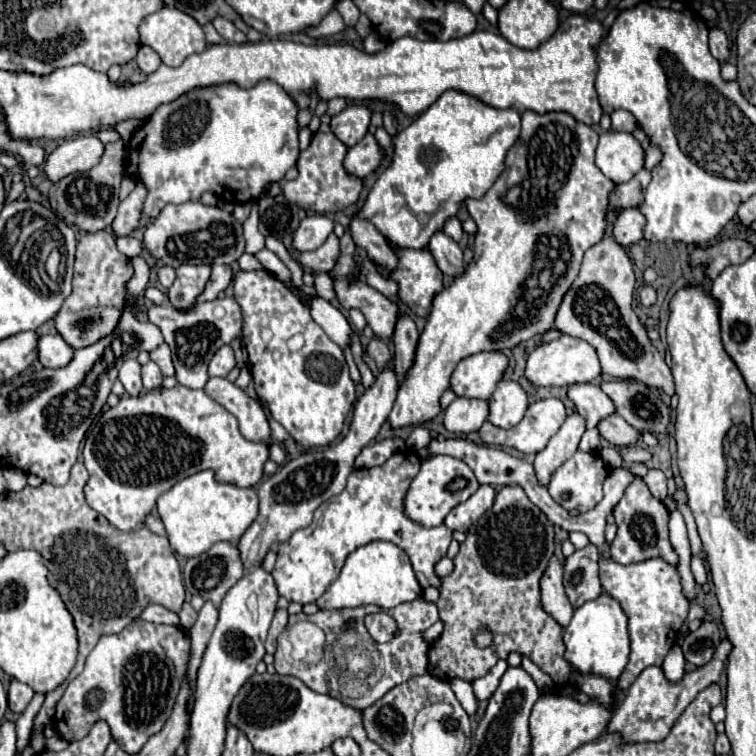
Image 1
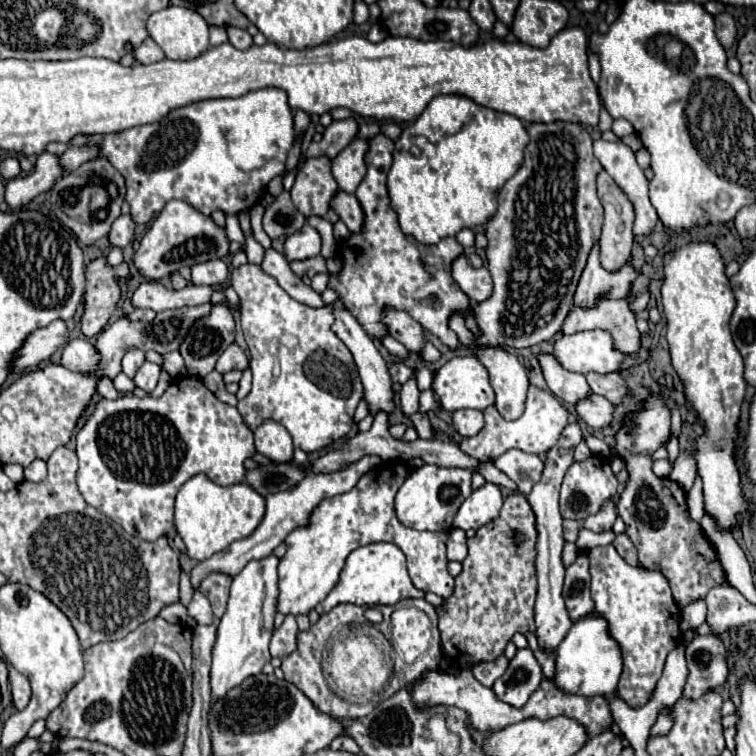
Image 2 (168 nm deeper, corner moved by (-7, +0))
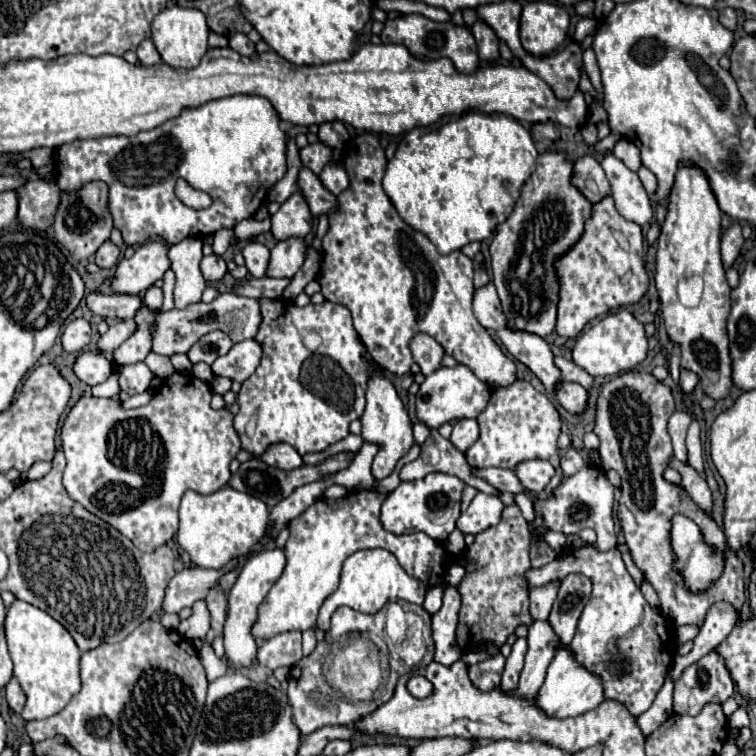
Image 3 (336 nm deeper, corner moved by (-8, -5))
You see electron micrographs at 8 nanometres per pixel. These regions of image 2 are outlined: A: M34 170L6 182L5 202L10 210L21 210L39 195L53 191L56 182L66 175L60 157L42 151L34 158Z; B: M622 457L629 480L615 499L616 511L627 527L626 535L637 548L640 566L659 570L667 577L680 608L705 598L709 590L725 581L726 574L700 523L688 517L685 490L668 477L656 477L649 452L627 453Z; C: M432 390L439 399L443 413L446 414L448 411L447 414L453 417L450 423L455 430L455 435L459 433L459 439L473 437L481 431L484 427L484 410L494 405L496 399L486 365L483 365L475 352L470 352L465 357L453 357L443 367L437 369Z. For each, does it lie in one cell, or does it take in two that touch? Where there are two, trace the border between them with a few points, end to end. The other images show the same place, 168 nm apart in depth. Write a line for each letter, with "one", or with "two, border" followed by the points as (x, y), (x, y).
A: one
B: one
C: two, border (483, 410), (470, 407), (456, 408), (449, 413)

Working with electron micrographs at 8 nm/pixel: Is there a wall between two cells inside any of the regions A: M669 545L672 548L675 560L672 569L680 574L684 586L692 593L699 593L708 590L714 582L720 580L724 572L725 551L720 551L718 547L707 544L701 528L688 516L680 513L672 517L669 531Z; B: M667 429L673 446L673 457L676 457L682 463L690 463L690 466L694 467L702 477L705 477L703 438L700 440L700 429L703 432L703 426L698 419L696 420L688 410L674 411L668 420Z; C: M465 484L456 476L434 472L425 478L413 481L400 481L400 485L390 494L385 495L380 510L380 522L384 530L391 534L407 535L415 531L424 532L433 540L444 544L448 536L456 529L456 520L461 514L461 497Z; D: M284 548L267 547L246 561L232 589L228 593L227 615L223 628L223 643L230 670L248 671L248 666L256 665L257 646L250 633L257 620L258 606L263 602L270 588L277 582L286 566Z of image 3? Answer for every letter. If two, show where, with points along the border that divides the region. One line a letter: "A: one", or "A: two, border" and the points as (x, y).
A: one
B: two, border (694, 418), (687, 427), (684, 438), (687, 462)
C: one
D: one

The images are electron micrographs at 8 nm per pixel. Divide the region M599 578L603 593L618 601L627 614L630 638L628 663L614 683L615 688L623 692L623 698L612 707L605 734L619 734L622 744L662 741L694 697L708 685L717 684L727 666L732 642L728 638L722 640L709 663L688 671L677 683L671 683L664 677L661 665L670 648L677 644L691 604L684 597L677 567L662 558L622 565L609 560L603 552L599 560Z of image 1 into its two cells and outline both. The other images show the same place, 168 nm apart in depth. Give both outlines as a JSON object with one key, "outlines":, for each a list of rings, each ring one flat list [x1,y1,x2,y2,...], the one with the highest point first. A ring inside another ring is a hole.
{"outlines":[[[603,552,599,560,599,578,603,593,618,601,628,618,630,656,624,672,614,683,617,690,626,692,644,669,662,665,670,648,677,644,691,602,684,597,677,567,672,567,662,558,622,565,609,560]],[[728,638,722,640,709,663,695,668,694,671,688,671,677,683,666,680,661,666,644,669,636,681,632,682,628,691,623,692,623,698,618,699,616,705,612,707,612,717,606,725,605,734,619,734,622,744,664,740,694,697,708,685,717,684,720,674,727,666,727,659,732,649,732,642]]]}

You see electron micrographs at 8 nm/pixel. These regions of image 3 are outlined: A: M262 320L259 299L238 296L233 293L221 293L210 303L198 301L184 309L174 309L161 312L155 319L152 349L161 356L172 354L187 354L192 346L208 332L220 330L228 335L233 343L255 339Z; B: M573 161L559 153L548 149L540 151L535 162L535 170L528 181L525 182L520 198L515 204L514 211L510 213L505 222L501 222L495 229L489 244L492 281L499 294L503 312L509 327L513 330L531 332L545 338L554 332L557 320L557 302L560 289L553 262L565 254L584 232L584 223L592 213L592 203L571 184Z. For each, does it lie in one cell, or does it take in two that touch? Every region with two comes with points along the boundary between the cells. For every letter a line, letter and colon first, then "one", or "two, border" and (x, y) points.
A: one
B: one

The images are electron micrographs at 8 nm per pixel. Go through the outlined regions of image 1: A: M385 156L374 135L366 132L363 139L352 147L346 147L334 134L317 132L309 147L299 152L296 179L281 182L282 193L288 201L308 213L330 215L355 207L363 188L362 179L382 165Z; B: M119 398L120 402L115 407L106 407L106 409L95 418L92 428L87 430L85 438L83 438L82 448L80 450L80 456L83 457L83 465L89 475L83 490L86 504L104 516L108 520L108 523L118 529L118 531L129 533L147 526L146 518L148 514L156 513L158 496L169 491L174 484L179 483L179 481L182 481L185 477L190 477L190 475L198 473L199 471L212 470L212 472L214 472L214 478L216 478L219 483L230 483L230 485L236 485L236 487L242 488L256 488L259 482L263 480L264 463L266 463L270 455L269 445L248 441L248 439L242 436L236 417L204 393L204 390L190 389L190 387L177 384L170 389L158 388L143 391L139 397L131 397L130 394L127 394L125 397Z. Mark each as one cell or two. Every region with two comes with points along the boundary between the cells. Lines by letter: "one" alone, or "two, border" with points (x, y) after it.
A: two, border (349, 148), (343, 157), (343, 168), (361, 180)
B: one

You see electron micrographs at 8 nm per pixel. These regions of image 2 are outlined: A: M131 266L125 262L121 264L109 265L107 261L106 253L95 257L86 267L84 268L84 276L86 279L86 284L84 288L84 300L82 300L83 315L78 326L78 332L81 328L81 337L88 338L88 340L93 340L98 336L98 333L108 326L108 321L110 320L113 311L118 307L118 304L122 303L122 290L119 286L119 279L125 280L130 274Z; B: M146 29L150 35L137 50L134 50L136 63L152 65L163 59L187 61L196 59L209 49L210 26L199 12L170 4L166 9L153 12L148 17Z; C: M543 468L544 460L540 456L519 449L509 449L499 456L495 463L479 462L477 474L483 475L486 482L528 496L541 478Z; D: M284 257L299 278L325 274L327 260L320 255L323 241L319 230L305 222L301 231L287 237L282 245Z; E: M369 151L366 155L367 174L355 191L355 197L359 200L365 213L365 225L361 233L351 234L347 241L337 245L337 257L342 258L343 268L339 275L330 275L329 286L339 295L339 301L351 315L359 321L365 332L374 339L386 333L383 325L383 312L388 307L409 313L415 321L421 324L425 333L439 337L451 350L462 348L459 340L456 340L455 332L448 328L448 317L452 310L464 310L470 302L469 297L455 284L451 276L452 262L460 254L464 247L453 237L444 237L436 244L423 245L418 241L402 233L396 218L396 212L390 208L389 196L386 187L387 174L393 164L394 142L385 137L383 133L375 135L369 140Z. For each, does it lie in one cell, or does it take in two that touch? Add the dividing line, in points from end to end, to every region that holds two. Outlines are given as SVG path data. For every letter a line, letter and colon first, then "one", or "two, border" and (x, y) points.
A: one
B: two, border (150, 35), (150, 38), (160, 48), (166, 58)
C: two, border (495, 463), (495, 466), (514, 483), (517, 490)
D: two, border (319, 255), (315, 254), (290, 262)
E: one

